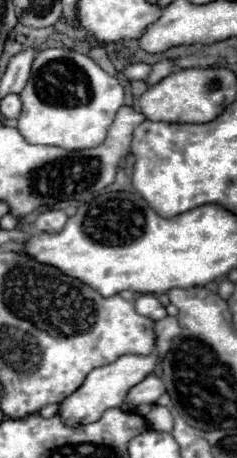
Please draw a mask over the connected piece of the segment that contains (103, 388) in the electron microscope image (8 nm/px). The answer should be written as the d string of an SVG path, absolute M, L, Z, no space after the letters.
M151 352L149 356L137 356L137 354L123 354L119 356L113 364L95 368L85 382L81 384L81 388L77 388L77 392L73 392L69 398L63 400L61 404L61 418L65 424L69 426L79 426L79 424L89 424L101 418L101 414L113 406L121 406L127 392L139 384L141 380L145 380L145 376L149 376L159 364L159 354Z

